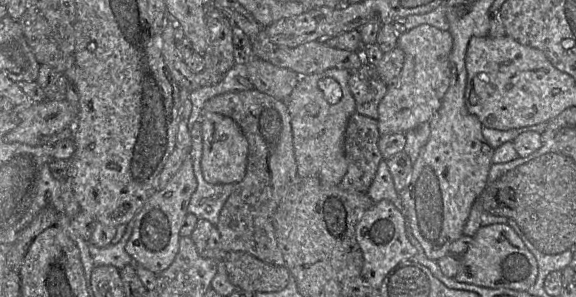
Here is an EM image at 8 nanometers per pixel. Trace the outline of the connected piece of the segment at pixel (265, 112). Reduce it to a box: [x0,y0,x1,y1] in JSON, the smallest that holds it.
[204,88,299,267]

